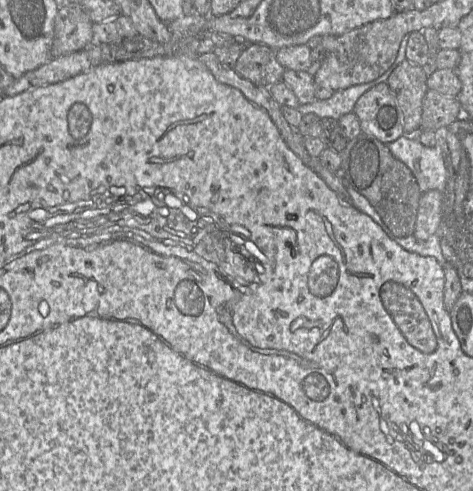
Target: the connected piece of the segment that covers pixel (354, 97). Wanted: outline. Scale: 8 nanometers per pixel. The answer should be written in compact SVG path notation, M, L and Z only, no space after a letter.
M407 38L403 39L399 48L398 57L390 68L377 79L353 85L333 93L328 99L315 100L313 103L300 104L298 110L301 114L313 113L320 118L332 118L338 120L345 114L353 112L357 100L368 90L387 81L393 70L406 59Z

